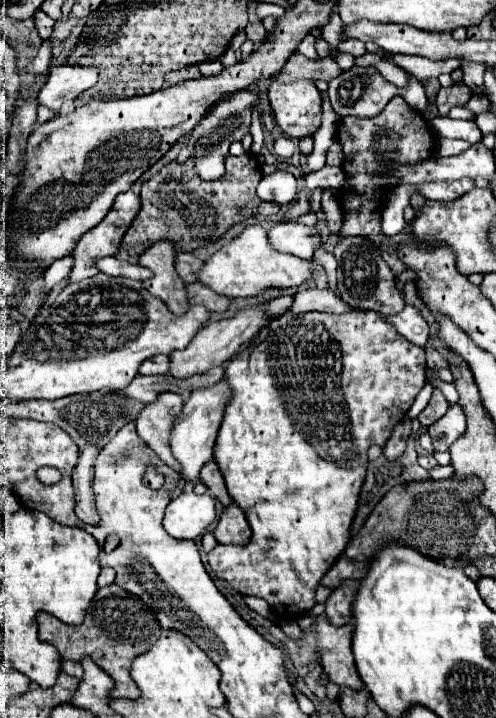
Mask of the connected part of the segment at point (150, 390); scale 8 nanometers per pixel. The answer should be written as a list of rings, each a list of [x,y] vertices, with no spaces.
[[[220,364],[216,368],[210,368],[206,374],[194,374],[186,380],[178,380],[172,376],[136,376],[132,384],[122,390],[122,394],[128,398],[136,398],[144,404],[150,404],[152,400],[156,400],[160,392],[176,392],[188,398],[190,392],[200,386],[212,386],[220,382],[224,378],[224,370],[226,370],[226,364],[224,366]]]

